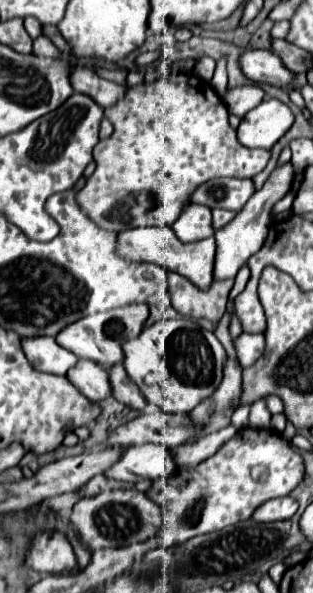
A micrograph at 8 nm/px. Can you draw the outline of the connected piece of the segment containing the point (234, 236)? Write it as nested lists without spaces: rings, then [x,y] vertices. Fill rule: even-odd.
[[[284,164],[280,168],[276,168],[272,172],[272,176],[266,180],[264,188],[260,192],[256,192],[250,202],[246,202],[246,206],[236,214],[236,218],[232,222],[228,222],[224,228],[216,230],[214,238],[216,238],[216,260],[214,260],[214,280],[226,280],[226,278],[234,278],[238,274],[238,270],[248,262],[248,258],[260,250],[262,242],[266,240],[268,234],[268,222],[270,222],[270,210],[272,206],[290,190],[290,182],[292,182],[292,164]]]

